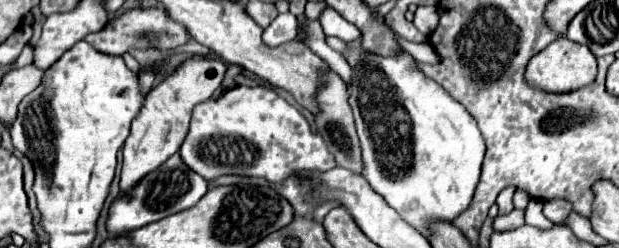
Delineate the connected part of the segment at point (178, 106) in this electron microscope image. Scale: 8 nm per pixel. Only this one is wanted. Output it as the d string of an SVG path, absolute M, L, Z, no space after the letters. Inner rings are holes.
M196 56L192 60L186 60L170 78L166 78L160 86L148 92L146 104L142 106L142 112L134 118L130 136L124 142L122 156L122 176L120 176L120 192L130 194L132 188L150 172L154 172L160 164L164 164L172 154L178 152L182 140L186 138L192 108L208 98L220 88L220 82L226 74L228 66L216 60L206 60L202 56Z

